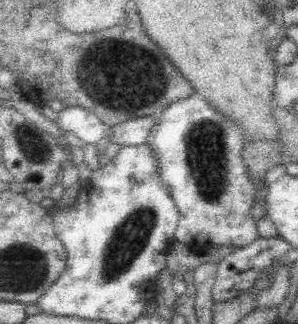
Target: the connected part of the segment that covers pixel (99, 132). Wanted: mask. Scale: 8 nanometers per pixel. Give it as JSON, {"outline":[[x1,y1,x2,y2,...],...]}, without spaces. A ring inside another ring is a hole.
{"outline":[[81,107,65,108,58,119,63,129,77,136,85,144,95,145,107,135,108,126,95,115]]}

